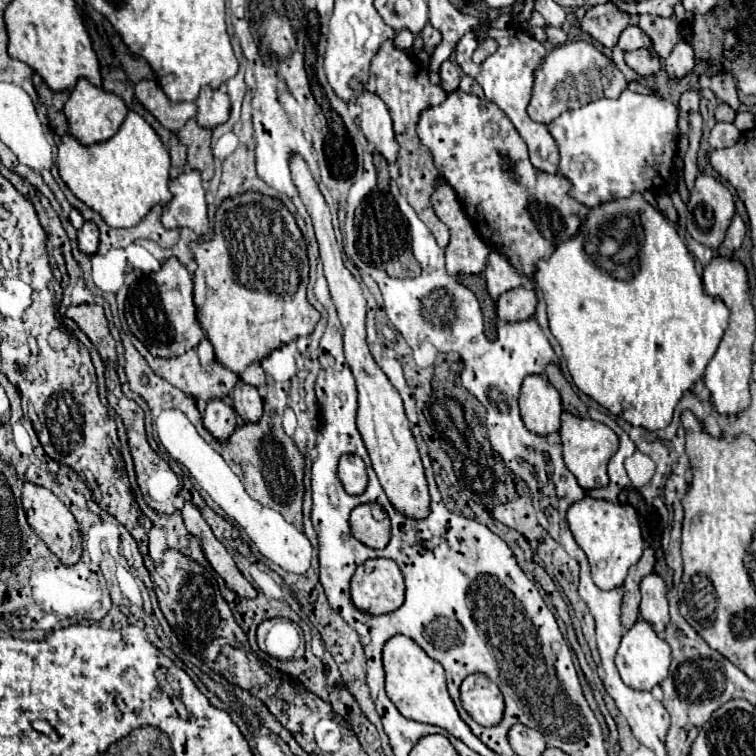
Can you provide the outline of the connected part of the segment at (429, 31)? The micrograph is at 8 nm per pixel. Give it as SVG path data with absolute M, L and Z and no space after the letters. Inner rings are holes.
M430 23L422 29L422 33L420 33L420 37L422 37L422 41L424 41L424 45L426 45L426 49L434 49L438 43L440 43L440 39L442 39L442 35L440 35L440 31L436 31Z

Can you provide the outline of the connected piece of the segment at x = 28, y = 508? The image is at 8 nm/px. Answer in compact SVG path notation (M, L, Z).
M24 483L22 487L22 505L28 517L28 523L32 525L34 533L46 543L46 547L66 565L72 567L78 563L80 553L82 553L82 537L80 537L80 529L78 523L74 519L74 515L70 513L70 509L48 489L34 485L34 483Z

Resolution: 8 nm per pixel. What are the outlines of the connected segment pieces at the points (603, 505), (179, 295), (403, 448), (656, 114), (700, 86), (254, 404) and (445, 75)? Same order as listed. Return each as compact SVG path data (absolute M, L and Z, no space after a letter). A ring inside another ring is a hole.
M584 497L568 509L568 525L574 533L576 543L588 557L590 575L596 587L600 589L618 589L622 587L628 569L640 559L644 541L638 523L638 515L630 505L616 505L610 501L598 501Z
M170 257L162 263L160 271L134 281L128 287L126 323L132 335L154 357L180 357L188 349L194 349L204 333L196 321L196 307L192 303L192 273L176 257ZM176 287L180 287L180 291L176 291Z
M292 155L290 169L292 169L292 179L298 187L298 193L300 193L302 201L312 217L316 241L320 247L320 259L324 265L324 275L326 275L330 295L336 305L340 323L344 325L344 357L348 361L348 367L352 369L352 375L354 375L356 387L358 387L358 415L356 415L358 431L362 435L362 441L364 441L368 455L372 459L372 467L374 467L374 471L380 479L380 485L384 487L390 503L400 513L404 513L408 517L422 519L430 511L428 509L430 495L428 495L428 485L426 485L426 477L424 477L424 467L422 467L422 461L420 461L420 455L416 449L416 441L414 441L410 427L408 427L408 419L404 413L404 405L400 401L400 393L396 393L394 385L388 381L388 377L376 365L374 357L368 351L366 327L364 327L364 319L366 319L364 295L360 291L358 281L350 275L350 271L342 263L342 257L340 257L340 251L338 251L338 245L334 239L332 223L330 223L328 205L326 205L316 181L312 179L306 163L298 155Z
M624 89L616 99L598 99L580 109L562 113L548 125L560 149L560 175L572 183L570 197L586 207L630 197L634 191L656 191L672 177L672 159L678 141L678 109L662 95L644 95Z
M714 75L714 77L701 76L694 84L695 90L703 90L710 88L724 103L728 103L734 111L738 111L738 95L736 95L736 85L734 85L734 79L730 75Z
M238 383L232 393L232 409L248 423L248 421L260 421L262 417L262 399L256 391L256 387Z
M444 61L440 65L440 77L444 81L444 89L448 89L448 93L456 91L458 89L458 83L460 83L460 73L458 73L458 65L452 63L452 61Z

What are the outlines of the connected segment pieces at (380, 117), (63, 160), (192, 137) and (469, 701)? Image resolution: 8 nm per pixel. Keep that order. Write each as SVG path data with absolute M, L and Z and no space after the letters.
M354 79L350 81L350 87L358 93L357 103L362 107L362 115L360 115L362 133L366 135L368 143L374 145L376 153L380 153L388 163L394 163L398 153L398 143L384 101L378 95L368 93L364 87L360 89L360 85L356 85Z
M130 111L118 133L98 145L84 147L72 135L58 141L58 169L68 189L100 213L106 225L124 229L138 225L154 205L166 205L172 199L170 185L170 155L164 149L156 131L134 111Z
M190 119L184 129L178 133L182 145L188 147L188 167L202 175L202 181L210 181L214 177L214 159L210 151L210 129L198 127L194 119Z
M484 673L468 675L460 685L462 707L480 725L496 725L504 715L504 701L498 685Z

